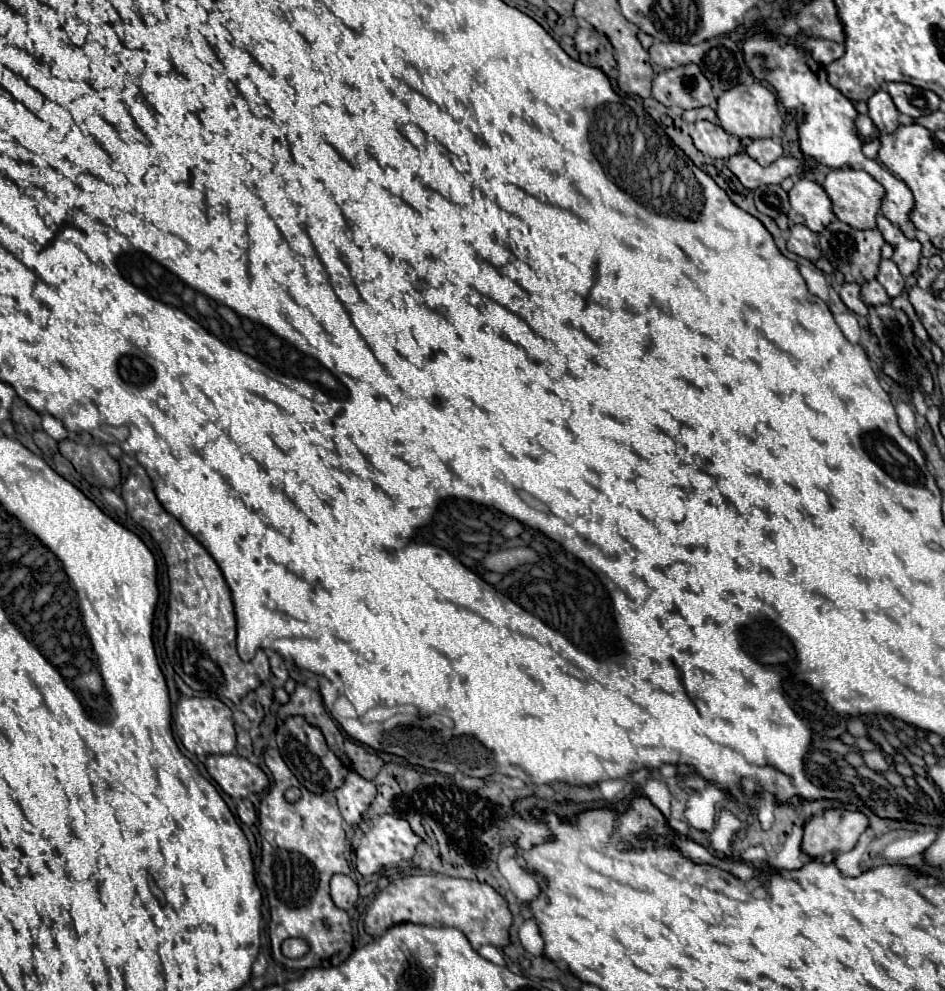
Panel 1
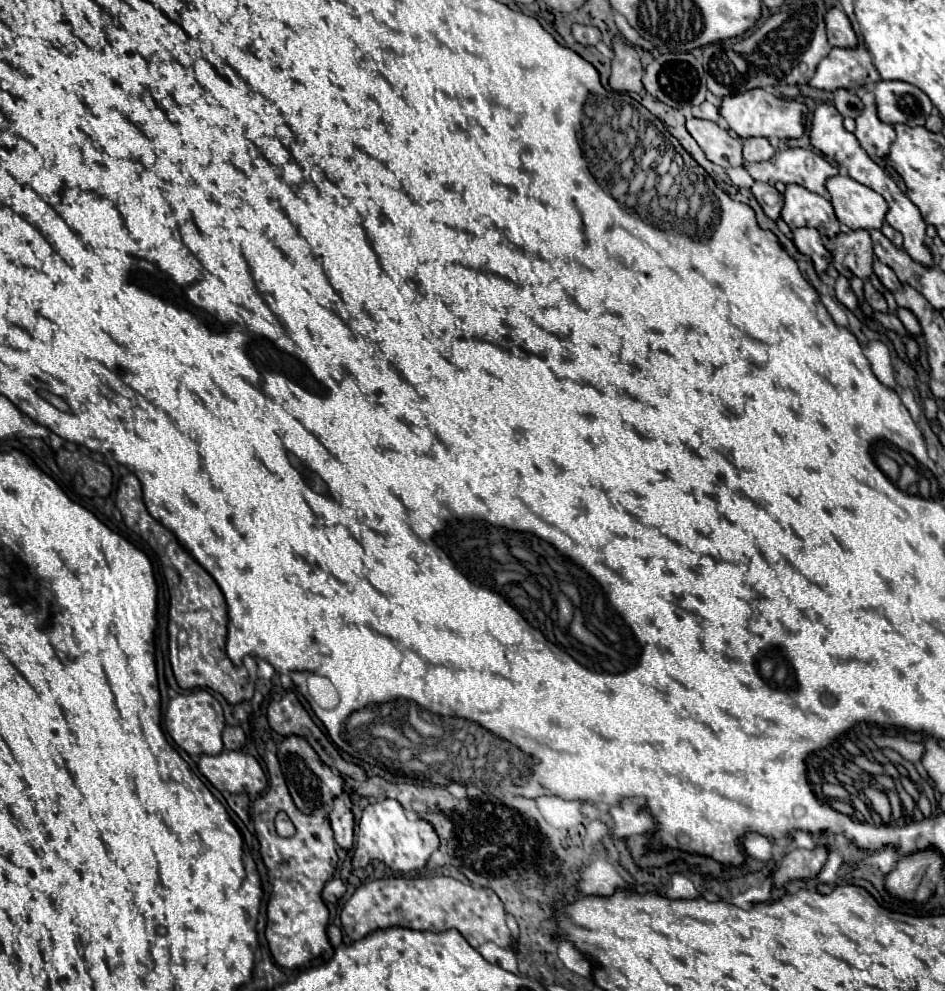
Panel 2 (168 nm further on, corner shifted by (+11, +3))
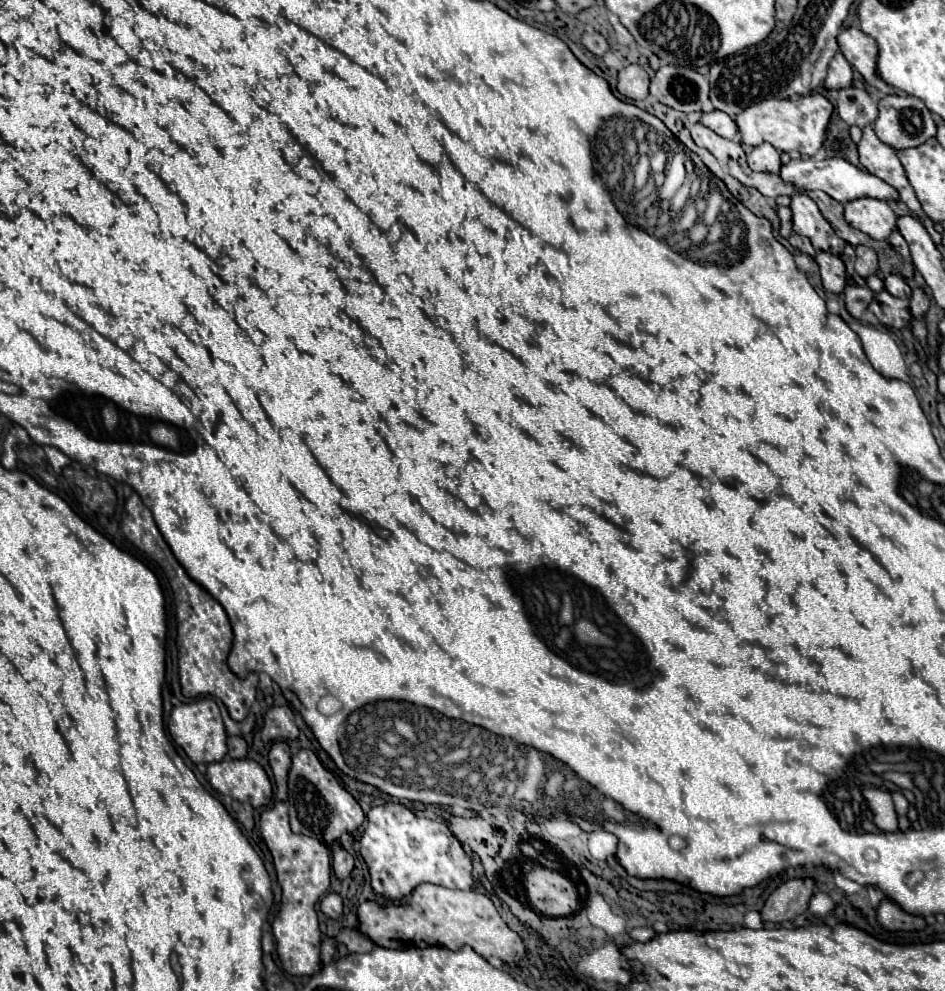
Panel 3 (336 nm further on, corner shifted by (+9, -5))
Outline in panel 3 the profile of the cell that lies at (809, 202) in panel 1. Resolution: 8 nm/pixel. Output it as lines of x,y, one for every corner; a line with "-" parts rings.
792,195
792,231
804,235
812,241
814,249
830,251
832,255
840,255
846,247
846,241
840,239
832,225
824,219
818,205
808,195

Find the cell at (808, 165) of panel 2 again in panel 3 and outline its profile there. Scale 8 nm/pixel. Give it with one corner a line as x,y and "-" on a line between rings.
830,157
830,159
796,159
796,161
788,161
786,165
780,167
780,173
778,173
784,183
792,183
794,187
802,189
802,191
824,191
828,193
832,199
836,199
838,203
846,203
846,201
852,201
852,199
858,199
858,197
876,197
876,199
898,199
898,193
888,185
884,183
882,179
866,173
866,171
860,171
858,167
854,167
852,163
848,163
846,159
842,157

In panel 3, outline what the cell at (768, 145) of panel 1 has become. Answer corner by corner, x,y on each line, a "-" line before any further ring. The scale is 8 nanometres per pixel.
762,143
748,155
748,165
752,167
752,171
778,173
780,171
780,155
770,143

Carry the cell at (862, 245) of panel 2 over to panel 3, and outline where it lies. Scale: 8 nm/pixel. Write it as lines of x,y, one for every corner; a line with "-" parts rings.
856,247
856,271
866,279
878,271
878,257
870,247

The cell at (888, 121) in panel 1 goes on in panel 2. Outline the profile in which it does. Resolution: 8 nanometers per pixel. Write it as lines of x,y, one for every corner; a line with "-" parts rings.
876,105
864,107
864,111
856,117
856,131
860,145
866,149
870,157
886,157
892,141
896,139
894,127
886,125
876,115

